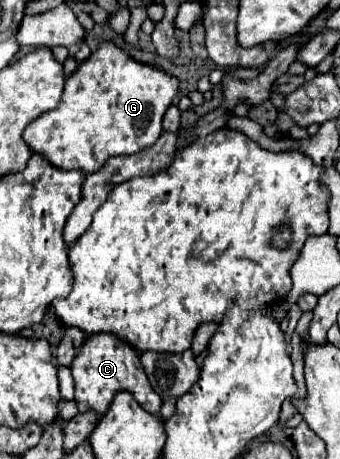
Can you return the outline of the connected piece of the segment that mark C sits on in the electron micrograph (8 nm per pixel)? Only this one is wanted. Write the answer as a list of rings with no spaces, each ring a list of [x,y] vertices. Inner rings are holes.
[[[97,333],[87,337],[71,363],[71,373],[75,377],[75,401],[81,413],[95,411],[99,417],[105,415],[113,397],[121,391],[129,391],[147,413],[157,415],[161,409],[161,397],[151,389],[137,351],[111,333]]]

